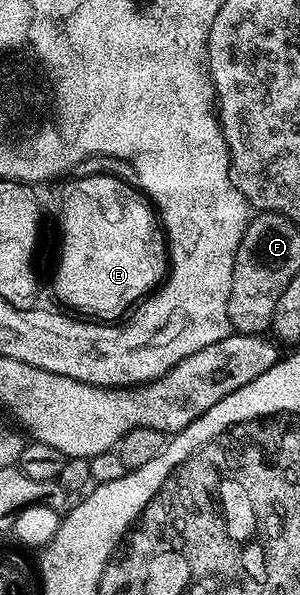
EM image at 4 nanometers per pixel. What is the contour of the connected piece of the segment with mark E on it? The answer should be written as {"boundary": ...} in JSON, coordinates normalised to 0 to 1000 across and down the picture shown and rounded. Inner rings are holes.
{"boundary":[[[317,291],[307,297],[263,297],[230,306],[210,331],[210,360],[197,365],[197,440],[183,445],[177,486],[200,514],[227,513],[253,519],[237,521],[253,528],[330,543],[393,541],[547,471],[563,452],[563,413],[520,353],[427,304],[357,291]]]}

